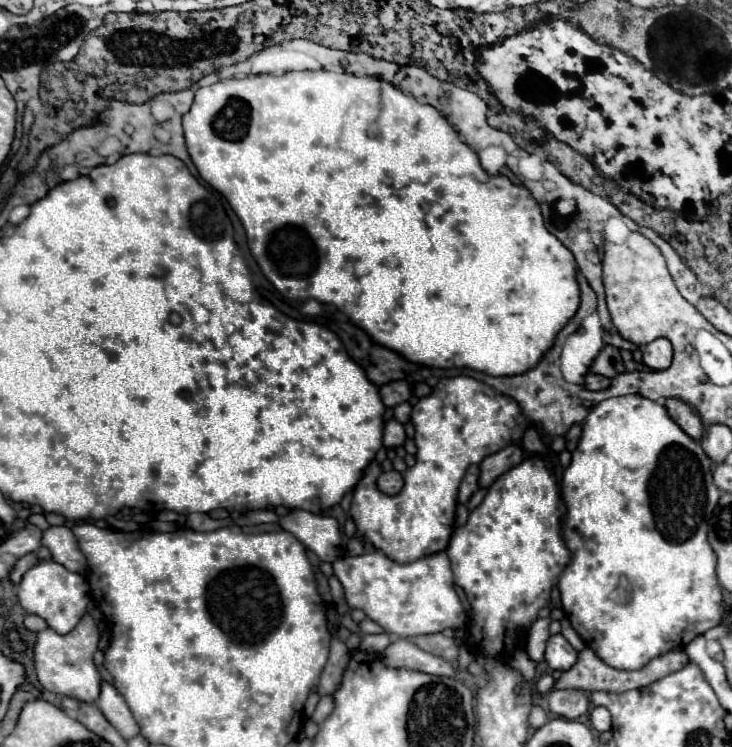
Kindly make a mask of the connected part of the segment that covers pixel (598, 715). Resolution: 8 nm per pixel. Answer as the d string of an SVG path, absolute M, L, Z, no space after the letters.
M594 707L590 713L590 723L596 731L608 731L610 729L610 711L606 707Z

